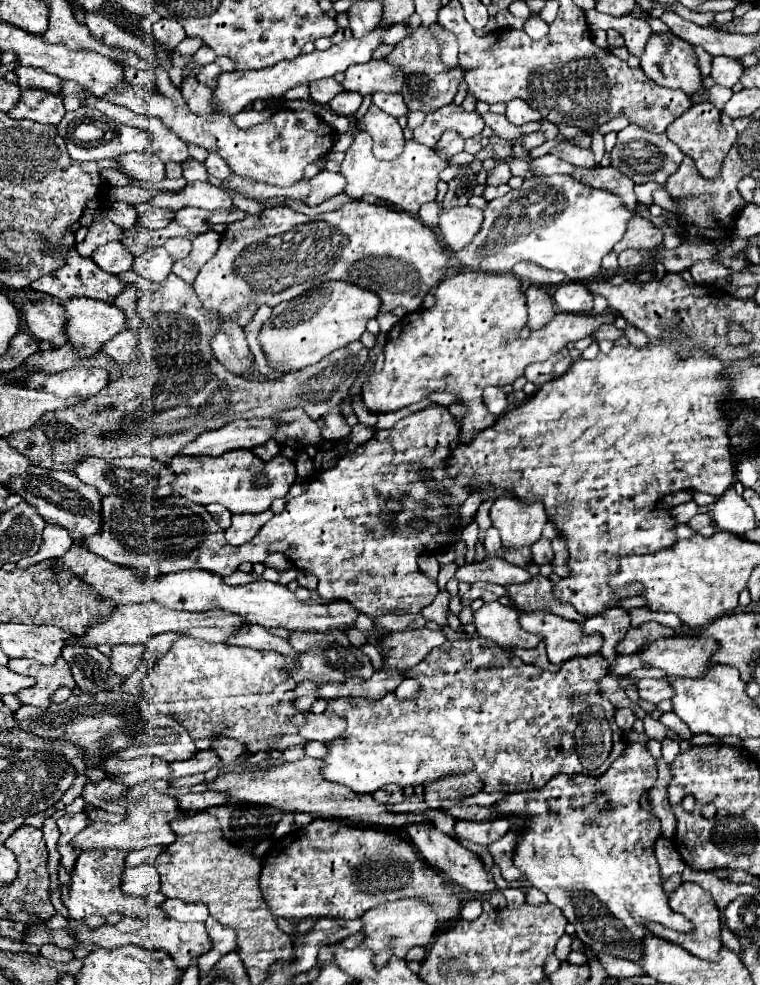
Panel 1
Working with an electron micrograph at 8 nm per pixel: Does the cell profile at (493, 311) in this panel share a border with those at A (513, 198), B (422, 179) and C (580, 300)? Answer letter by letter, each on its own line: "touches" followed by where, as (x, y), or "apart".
A: touches (486, 272)
B: apart
C: touches (573, 313)

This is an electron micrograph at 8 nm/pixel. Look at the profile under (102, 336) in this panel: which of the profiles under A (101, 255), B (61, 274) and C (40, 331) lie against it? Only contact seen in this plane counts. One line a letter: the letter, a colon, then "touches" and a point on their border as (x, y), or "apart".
A: apart
B: touches (90, 298)
C: touches (66, 322)

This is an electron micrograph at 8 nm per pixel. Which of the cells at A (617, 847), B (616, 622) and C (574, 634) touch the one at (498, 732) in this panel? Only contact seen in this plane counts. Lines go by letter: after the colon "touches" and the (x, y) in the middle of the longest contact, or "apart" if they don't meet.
A: touches (548, 781)
B: touches (604, 657)
C: touches (580, 655)

